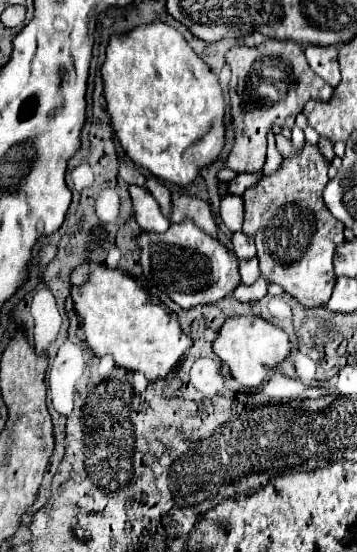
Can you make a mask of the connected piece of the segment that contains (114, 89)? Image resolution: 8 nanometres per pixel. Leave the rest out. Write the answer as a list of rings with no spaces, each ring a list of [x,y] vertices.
[[[153,21],[149,25],[135,27],[125,35],[113,35],[107,45],[101,77],[115,137],[123,145],[125,153],[151,175],[177,185],[189,185],[203,167],[211,165],[219,157],[225,143],[223,91],[217,77],[197,57],[177,29],[163,21]]]

